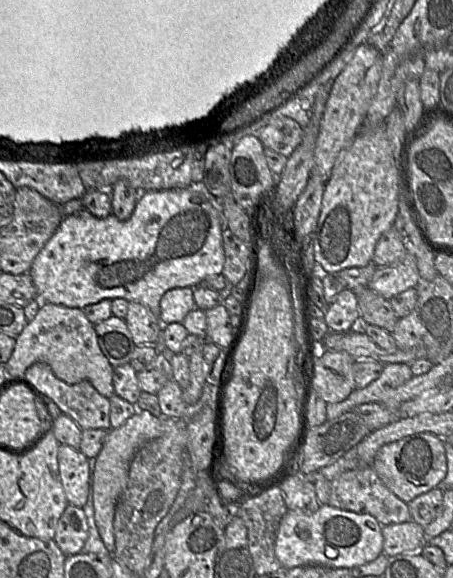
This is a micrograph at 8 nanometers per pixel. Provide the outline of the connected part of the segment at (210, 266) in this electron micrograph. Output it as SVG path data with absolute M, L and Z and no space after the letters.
M189 186L183 189L176 188L140 193L133 213L126 221L120 221L113 213L105 218L97 218L85 209L78 215L64 217L54 235L34 259L28 273L36 287L38 299L42 303L84 309L88 305L96 304L105 299L114 300L121 298L128 302L136 302L144 305L156 318L159 319L160 300L168 290L174 288L195 287L208 276L222 274L224 263L225 255L223 249L223 214L221 211L221 201L204 192L201 186Z

